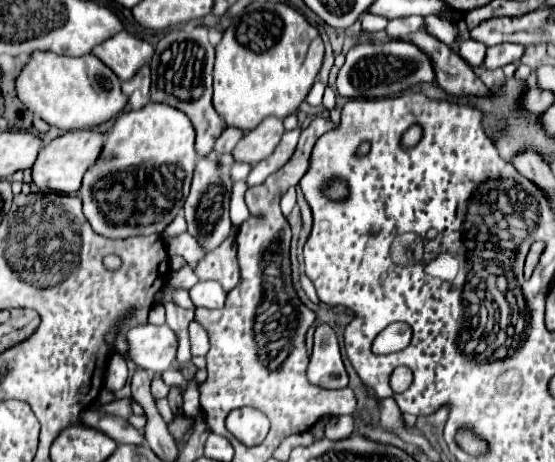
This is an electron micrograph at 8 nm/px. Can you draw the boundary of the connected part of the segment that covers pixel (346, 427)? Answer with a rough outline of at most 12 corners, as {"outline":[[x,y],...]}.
{"outline":[[332,417],[324,437],[344,441],[352,435],[354,419]]}

